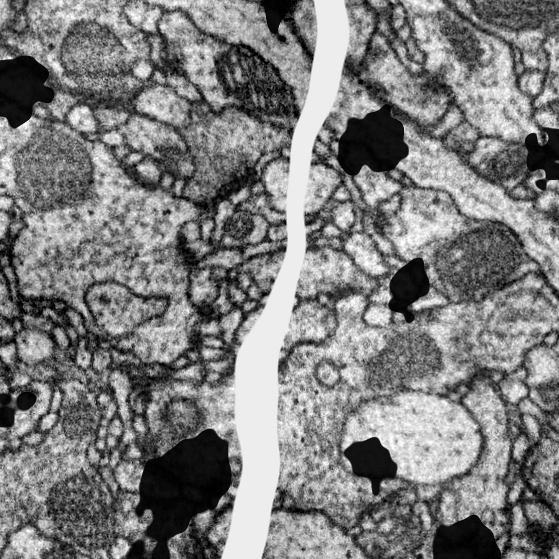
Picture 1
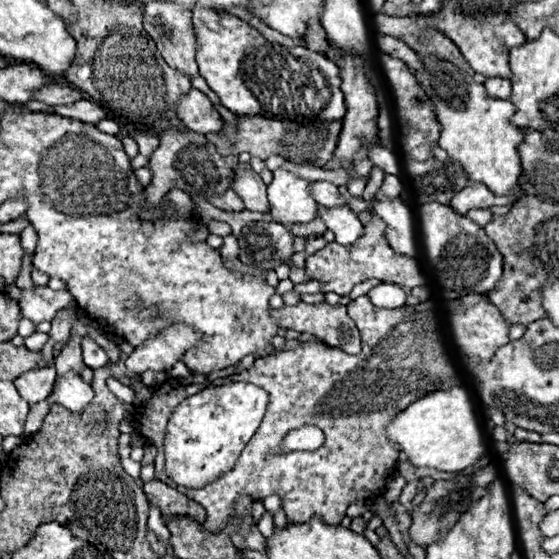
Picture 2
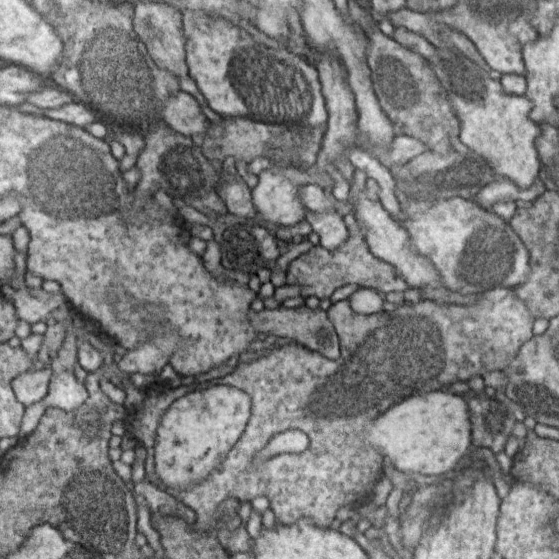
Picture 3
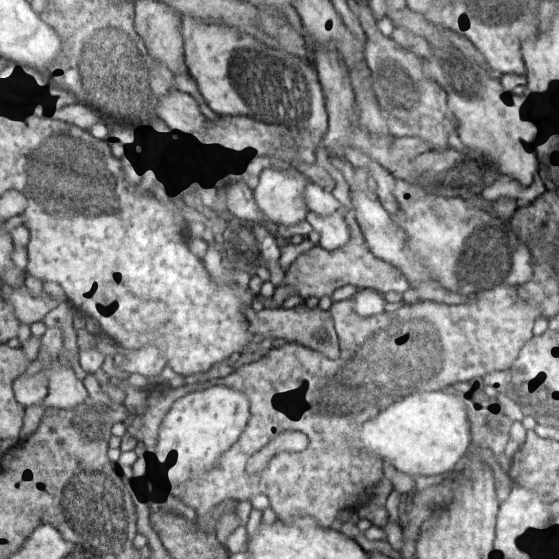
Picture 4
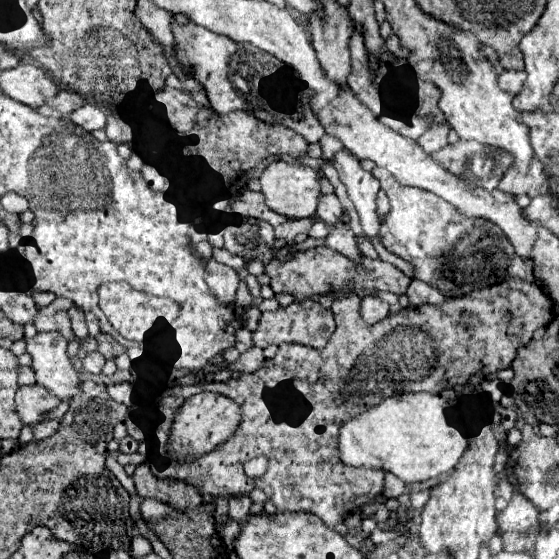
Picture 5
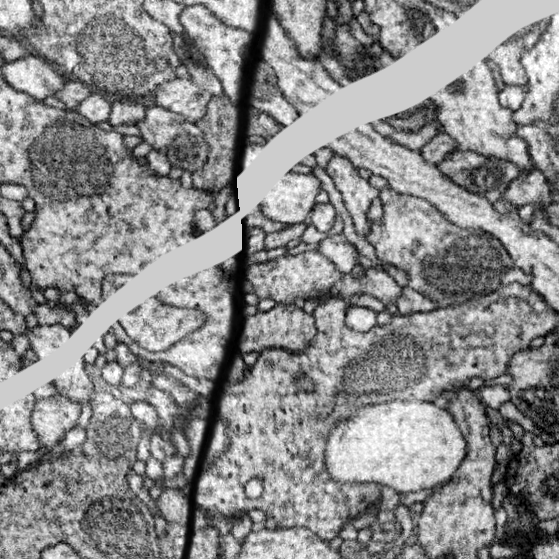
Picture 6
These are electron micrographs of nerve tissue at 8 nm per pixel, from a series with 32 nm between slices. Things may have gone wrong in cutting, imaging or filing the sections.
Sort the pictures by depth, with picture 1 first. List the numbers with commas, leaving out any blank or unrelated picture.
1, 6, 5, 4, 3, 2

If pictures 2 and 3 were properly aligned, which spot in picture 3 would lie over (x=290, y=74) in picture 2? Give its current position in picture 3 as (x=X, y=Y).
(x=275, y=77)

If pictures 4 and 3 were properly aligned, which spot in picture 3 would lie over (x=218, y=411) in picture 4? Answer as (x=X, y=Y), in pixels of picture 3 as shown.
(x=218, y=411)

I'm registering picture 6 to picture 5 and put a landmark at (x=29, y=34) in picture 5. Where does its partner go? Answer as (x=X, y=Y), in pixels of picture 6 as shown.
(x=30, y=25)

